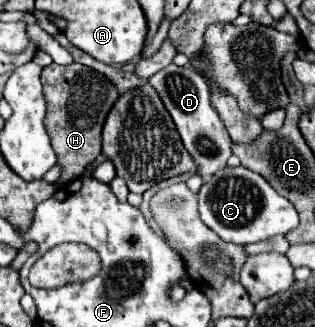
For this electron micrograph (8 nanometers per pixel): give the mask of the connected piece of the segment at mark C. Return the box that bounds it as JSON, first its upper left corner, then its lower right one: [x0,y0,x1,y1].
[198,167,298,245]

